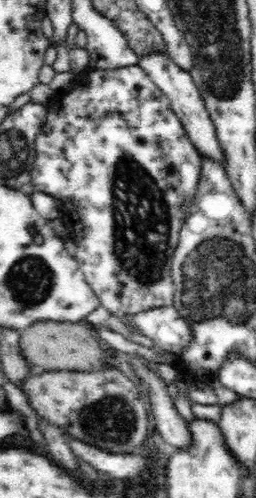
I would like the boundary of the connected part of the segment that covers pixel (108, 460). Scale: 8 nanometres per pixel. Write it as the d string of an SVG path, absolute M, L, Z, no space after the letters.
M82 440L69 441L69 446L77 458L80 458L86 463L89 463L97 471L107 473L109 477L118 477L124 480L125 478L137 478L143 473L147 467L146 456L133 455L127 453L110 452L94 444L82 442Z

